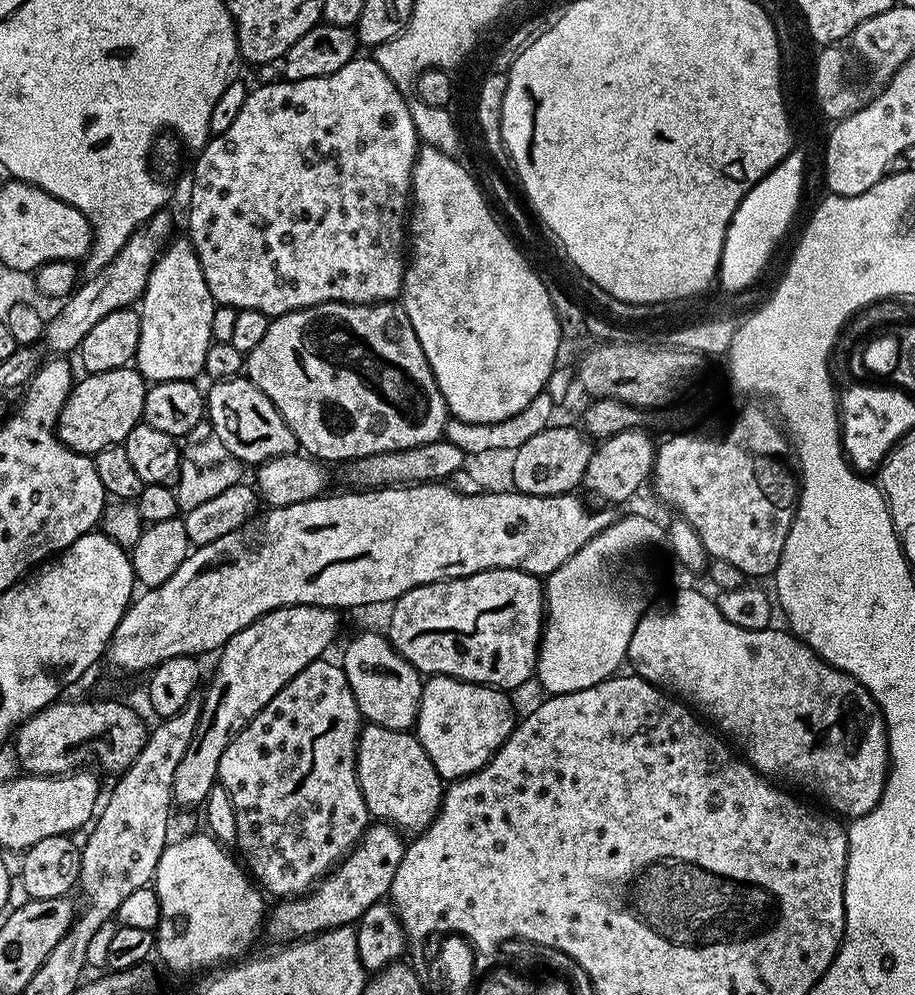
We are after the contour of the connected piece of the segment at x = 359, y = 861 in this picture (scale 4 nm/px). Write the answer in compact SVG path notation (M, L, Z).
M372 822L364 831L364 837L355 848L324 877L317 883L316 887L305 892L303 896L295 898L284 898L276 905L271 905L270 911L266 916L266 936L273 940L276 946L283 946L297 938L312 937L320 932L329 931L336 927L346 927L355 925L370 910L370 906L381 903L391 893L394 874L398 874L398 865L402 863L406 840L403 840L401 829L394 824L387 822Z

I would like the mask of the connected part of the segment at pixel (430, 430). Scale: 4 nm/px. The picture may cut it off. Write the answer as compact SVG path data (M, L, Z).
M326 302L318 306L287 312L285 316L275 317L269 323L262 342L258 342L258 346L254 346L254 350L247 353L246 375L248 379L254 381L258 390L262 390L262 394L266 394L266 398L270 398L270 402L274 402L274 406L282 414L286 426L290 426L297 445L307 455L321 462L329 462L328 460L347 462L383 452L397 452L403 448L422 446L426 442L441 439L444 435L444 424L450 419L448 407L438 390L438 382L434 378L430 362L422 350L422 342L418 342L418 334L414 334L414 326L410 326L410 318L406 314L406 310L396 302L379 304Z

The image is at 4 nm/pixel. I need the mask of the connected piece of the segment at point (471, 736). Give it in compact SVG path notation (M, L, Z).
M430 676L424 680L414 735L422 742L426 754L430 754L430 762L434 762L434 770L438 770L441 780L461 780L463 776L482 770L506 738L510 738L518 723L518 715L512 709L512 700L508 696L511 695L507 691L492 688L489 684L471 684L453 676Z

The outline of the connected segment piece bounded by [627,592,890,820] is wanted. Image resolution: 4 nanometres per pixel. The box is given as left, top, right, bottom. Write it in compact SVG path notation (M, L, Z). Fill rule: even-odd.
M676 592L665 608L654 608L645 611L630 638L627 663L632 664L635 675L694 706L721 733L729 732L736 739L735 747L744 748L743 759L761 776L788 785L798 783L804 772L805 786L814 795L821 796L833 813L848 816L850 820L869 813L880 801L890 763L888 727L867 684L826 663L791 631L779 632L776 626L746 630L734 626L734 622L726 622L711 595Z

